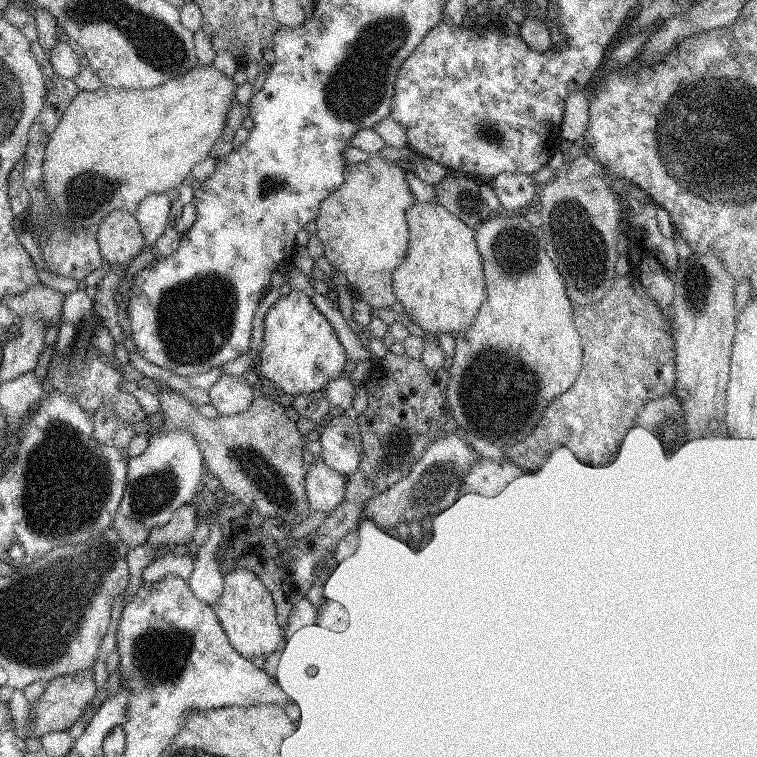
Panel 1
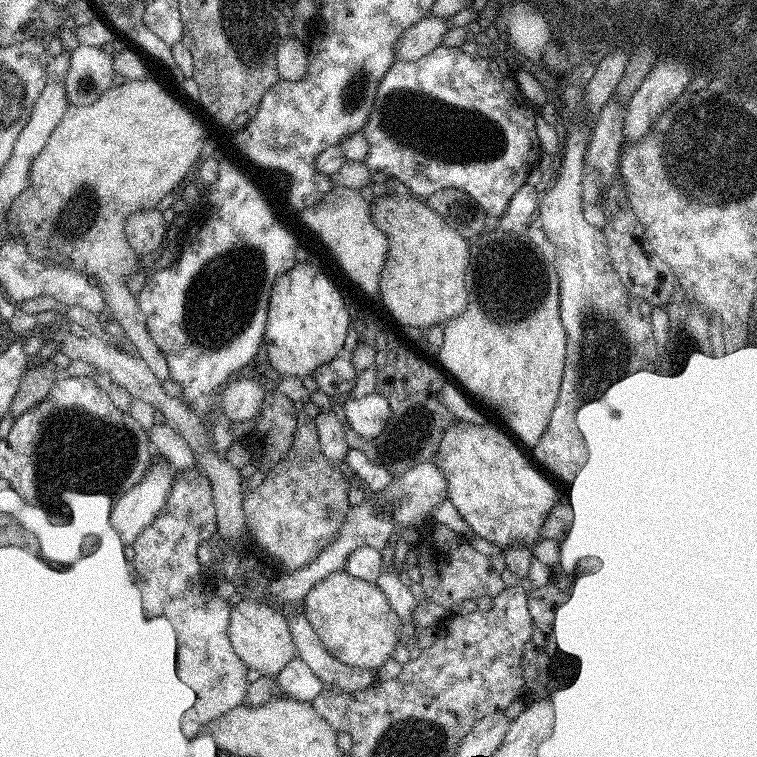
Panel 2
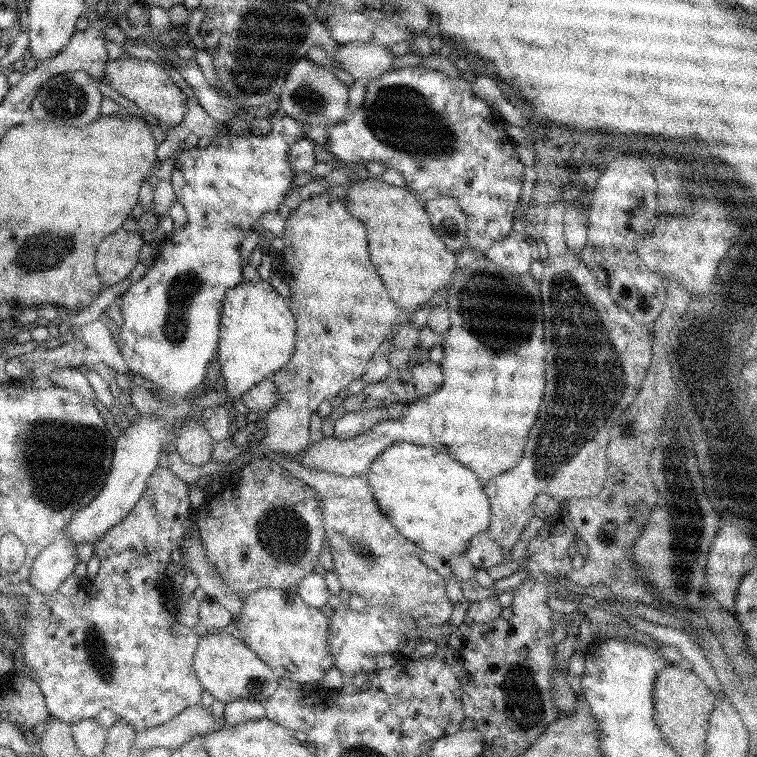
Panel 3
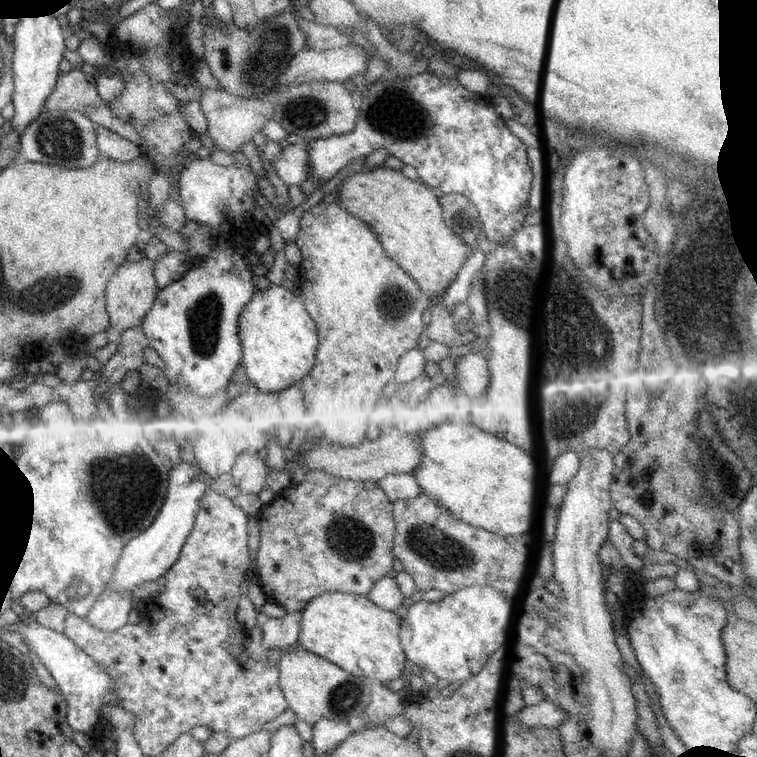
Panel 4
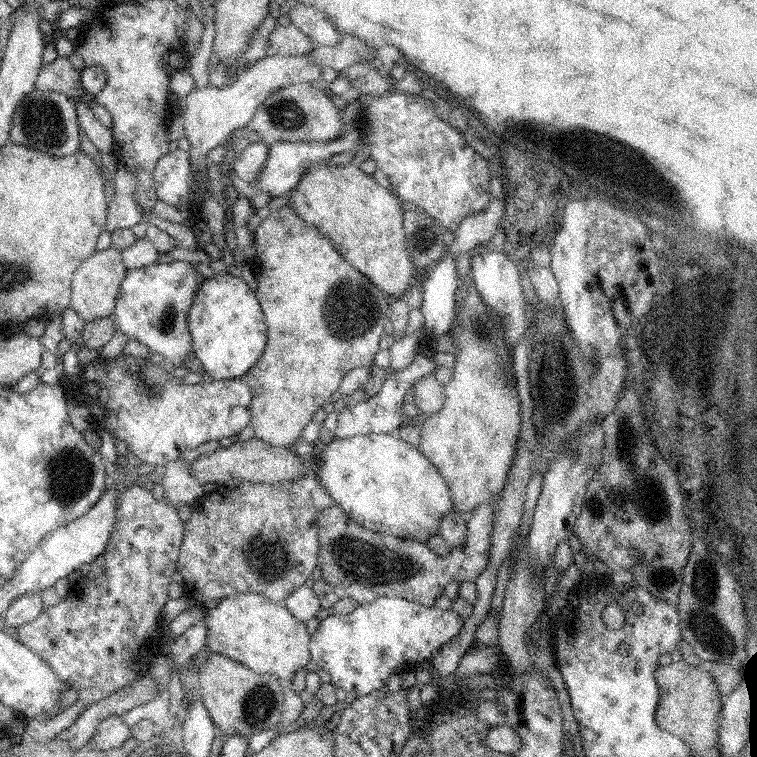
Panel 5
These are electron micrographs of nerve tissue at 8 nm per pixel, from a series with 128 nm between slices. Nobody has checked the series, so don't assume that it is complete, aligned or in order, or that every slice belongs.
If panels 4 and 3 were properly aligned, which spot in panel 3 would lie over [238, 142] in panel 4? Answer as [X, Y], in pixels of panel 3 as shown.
[235, 127]

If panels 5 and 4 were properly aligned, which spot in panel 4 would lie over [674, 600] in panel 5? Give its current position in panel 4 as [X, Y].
[728, 560]

